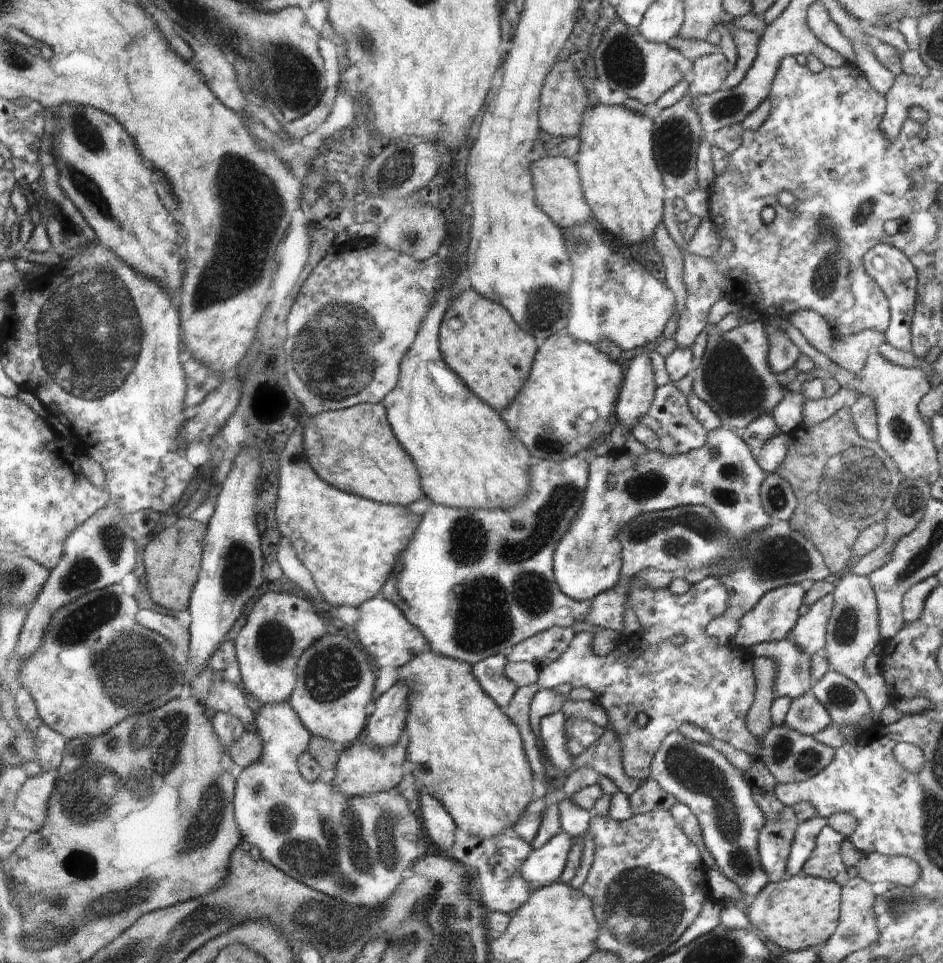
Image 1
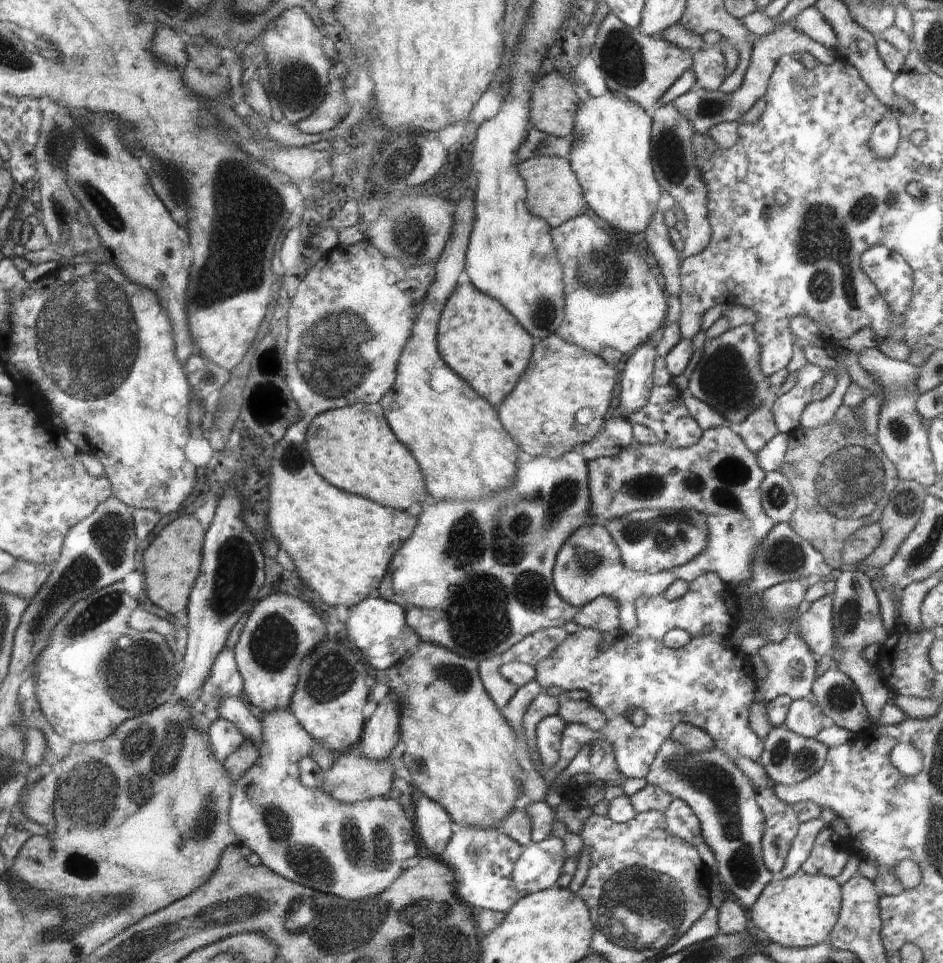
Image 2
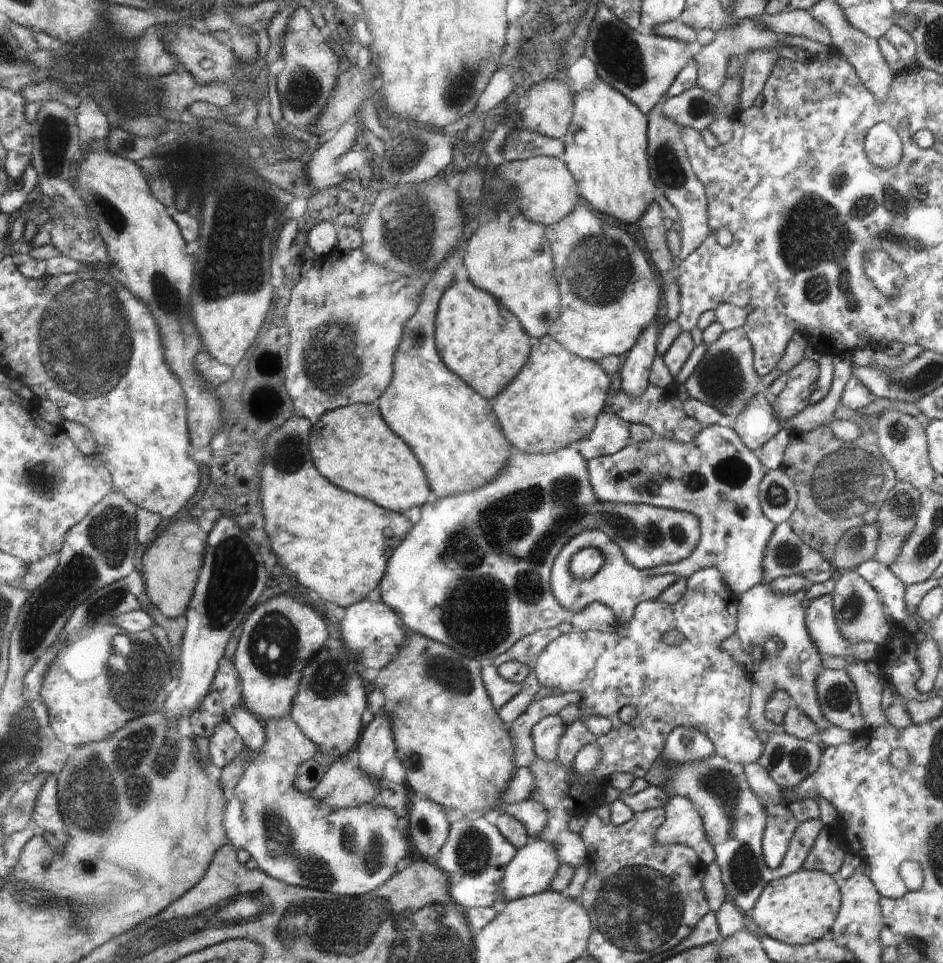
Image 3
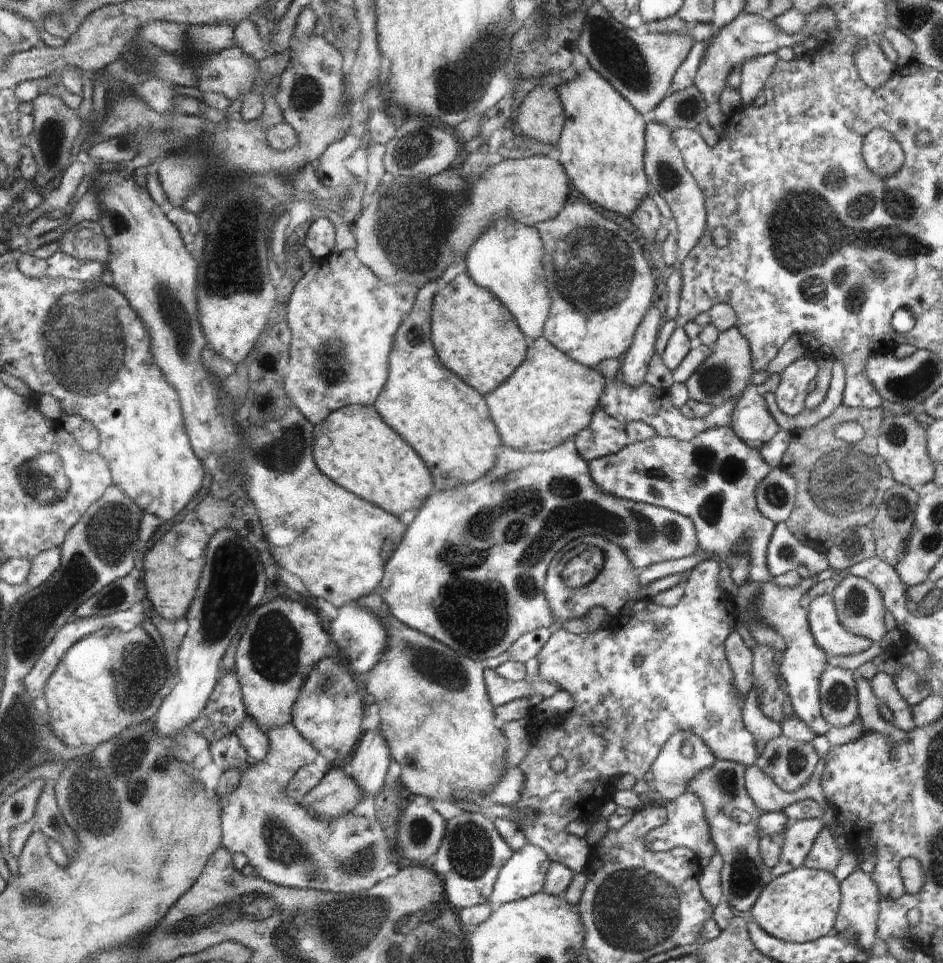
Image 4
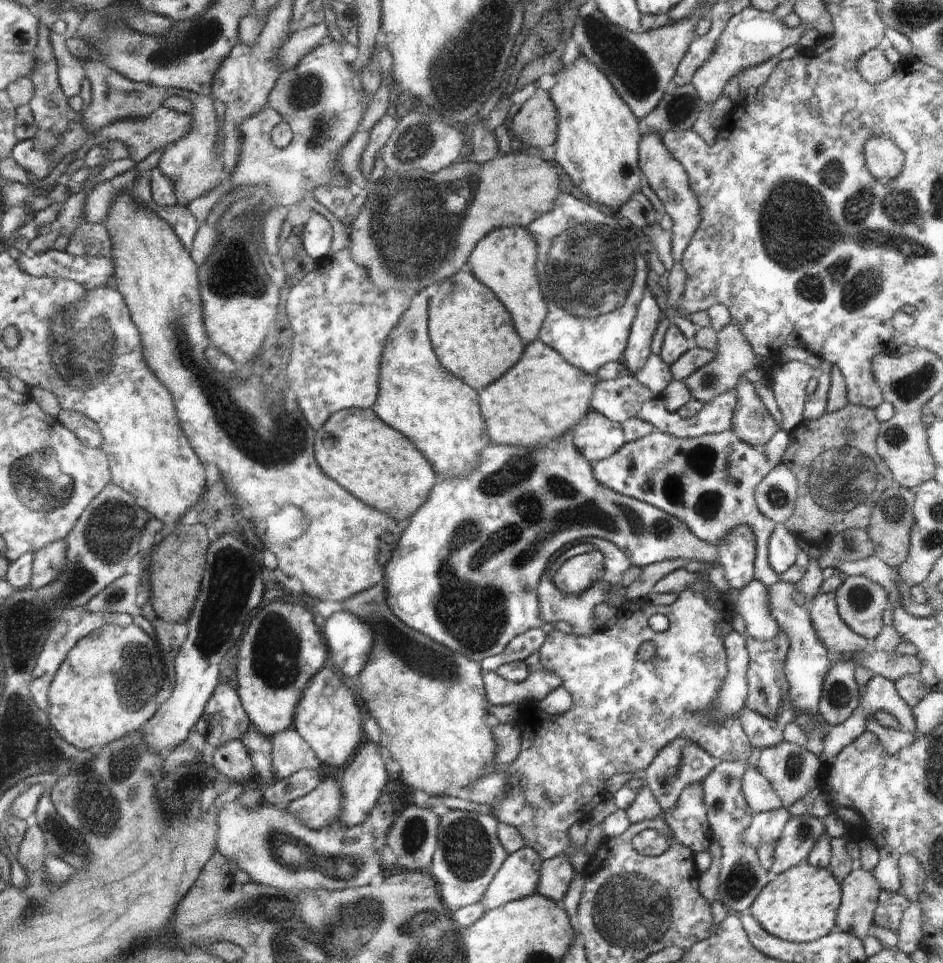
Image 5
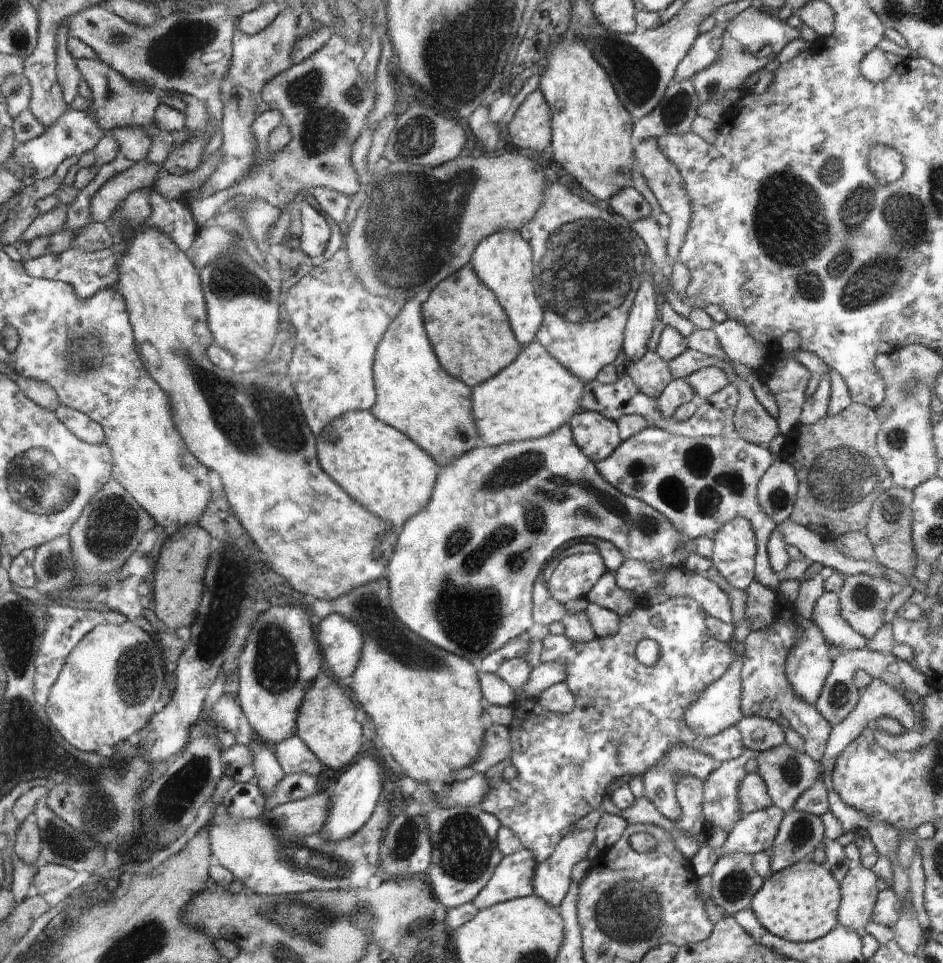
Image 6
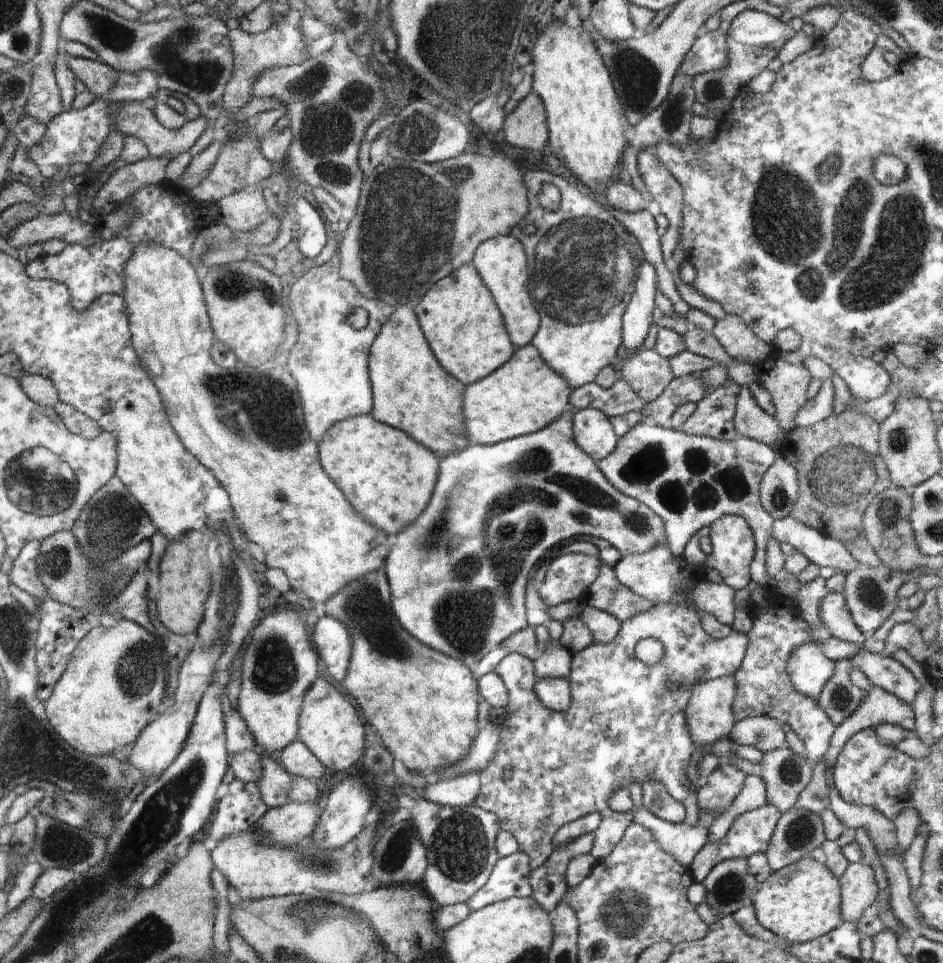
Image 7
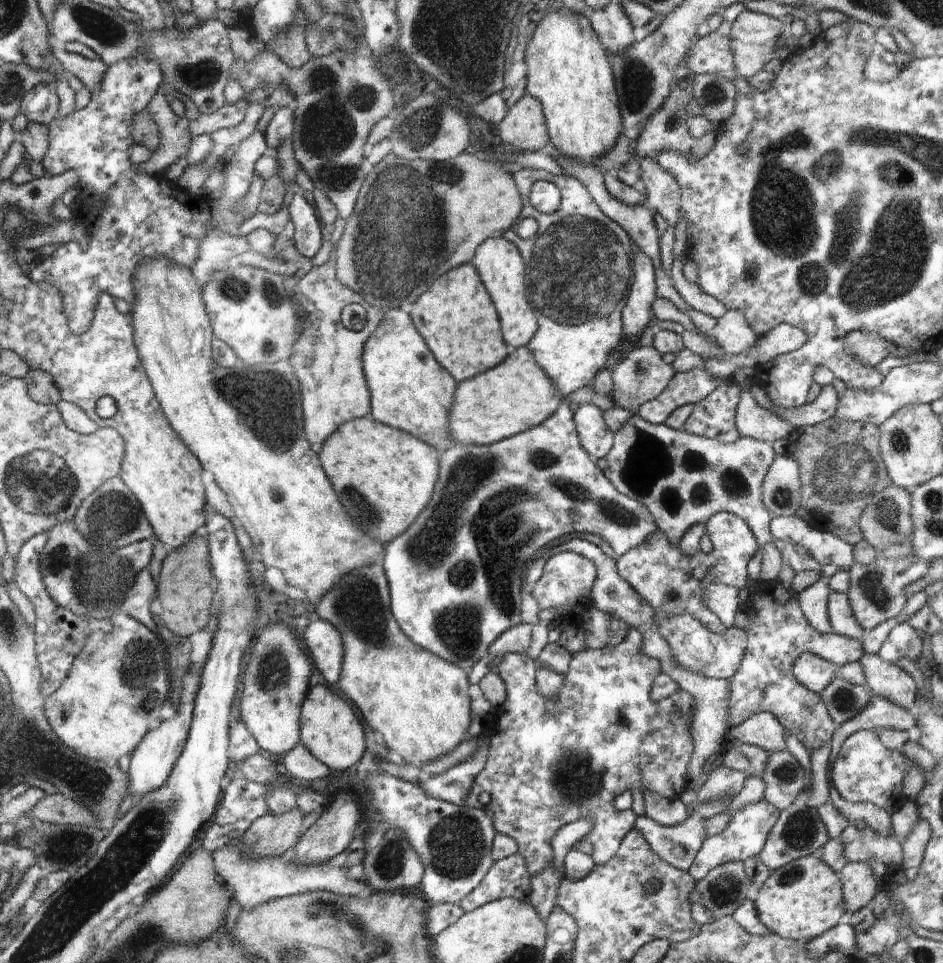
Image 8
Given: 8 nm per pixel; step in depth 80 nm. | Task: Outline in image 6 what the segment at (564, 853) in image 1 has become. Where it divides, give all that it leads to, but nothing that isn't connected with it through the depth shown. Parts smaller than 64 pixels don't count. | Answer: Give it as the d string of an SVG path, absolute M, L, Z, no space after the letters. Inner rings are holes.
M521 848L518 852L503 856L491 879L472 903L480 910L532 895L536 867L535 856L528 849Z

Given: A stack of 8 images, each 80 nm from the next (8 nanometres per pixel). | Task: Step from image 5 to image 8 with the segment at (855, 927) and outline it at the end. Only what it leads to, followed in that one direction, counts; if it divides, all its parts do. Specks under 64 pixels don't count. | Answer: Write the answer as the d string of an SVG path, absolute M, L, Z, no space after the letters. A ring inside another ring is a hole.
M847 861L842 867L839 879L843 890L845 910L858 912L874 898L876 890L881 888L874 879L868 863Z

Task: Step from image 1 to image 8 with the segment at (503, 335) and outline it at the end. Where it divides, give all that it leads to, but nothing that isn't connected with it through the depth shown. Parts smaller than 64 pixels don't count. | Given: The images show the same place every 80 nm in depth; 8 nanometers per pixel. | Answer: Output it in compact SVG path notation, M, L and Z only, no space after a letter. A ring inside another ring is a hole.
M466 262L445 272L434 281L434 284L423 295L419 296L416 303L407 308L407 311L426 341L428 348L432 351L434 358L457 383L471 379L473 376L499 365L510 350L503 339L495 304L471 262Z

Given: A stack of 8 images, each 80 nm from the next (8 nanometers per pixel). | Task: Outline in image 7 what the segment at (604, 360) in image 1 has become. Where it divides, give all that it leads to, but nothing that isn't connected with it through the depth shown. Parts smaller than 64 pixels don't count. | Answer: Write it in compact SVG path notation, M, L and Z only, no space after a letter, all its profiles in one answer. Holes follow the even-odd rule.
M532 343L517 347L510 360L499 369L466 386L463 398L465 434L470 444L493 445L538 432L571 409L571 392L569 382L541 359Z

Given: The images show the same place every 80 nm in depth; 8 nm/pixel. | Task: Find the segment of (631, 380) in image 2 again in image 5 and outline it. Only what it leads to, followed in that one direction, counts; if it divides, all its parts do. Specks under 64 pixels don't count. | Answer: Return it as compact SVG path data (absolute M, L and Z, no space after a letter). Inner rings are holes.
M647 288L637 308L636 318L630 327L627 347L623 354L625 368L628 368L632 375L646 364L648 357L652 354L650 345L652 336L660 323L658 320L660 320L661 311L655 297Z

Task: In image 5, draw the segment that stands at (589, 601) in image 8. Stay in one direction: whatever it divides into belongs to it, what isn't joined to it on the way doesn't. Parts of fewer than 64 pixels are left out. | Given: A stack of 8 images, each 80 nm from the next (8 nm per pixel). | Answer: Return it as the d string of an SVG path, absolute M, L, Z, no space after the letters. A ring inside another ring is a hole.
M597 549L576 555L562 564L554 584L568 594L580 594L599 582L605 573L603 554Z

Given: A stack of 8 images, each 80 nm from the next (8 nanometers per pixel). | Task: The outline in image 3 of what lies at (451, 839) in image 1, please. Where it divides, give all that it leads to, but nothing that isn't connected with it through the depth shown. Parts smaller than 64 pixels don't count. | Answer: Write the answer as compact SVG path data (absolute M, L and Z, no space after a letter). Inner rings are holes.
M417 797L410 804L409 819L411 820L408 823L409 839L412 841L414 854L417 856L420 854L424 860L434 861L449 835L450 823L446 818L446 813L437 802Z

